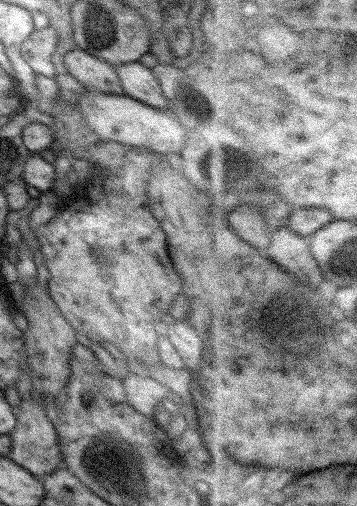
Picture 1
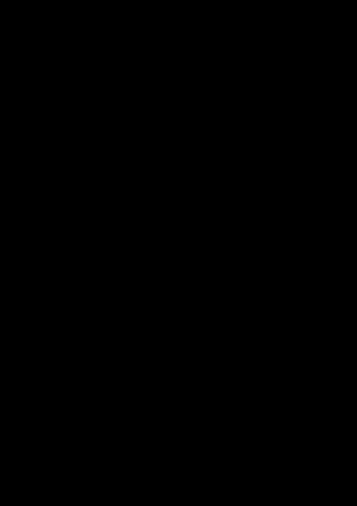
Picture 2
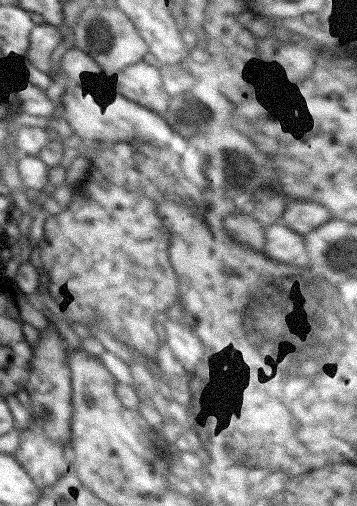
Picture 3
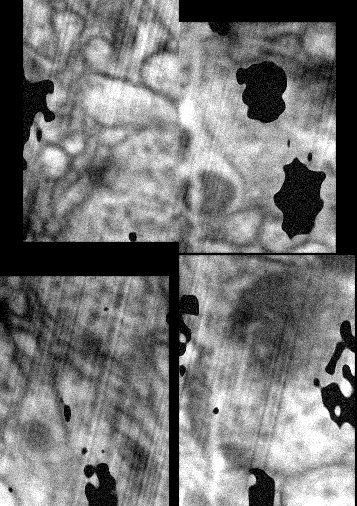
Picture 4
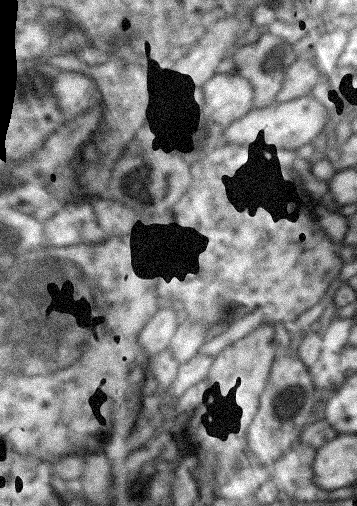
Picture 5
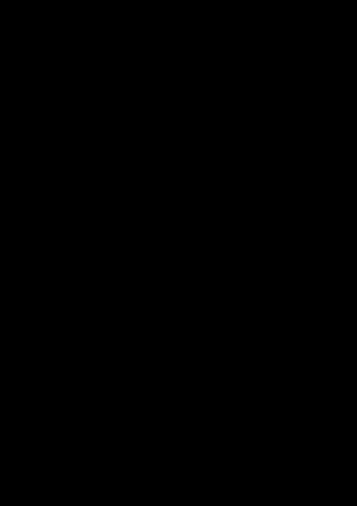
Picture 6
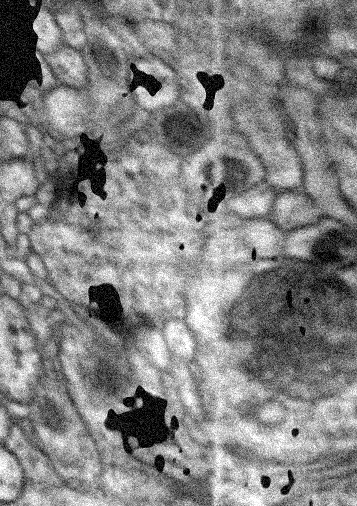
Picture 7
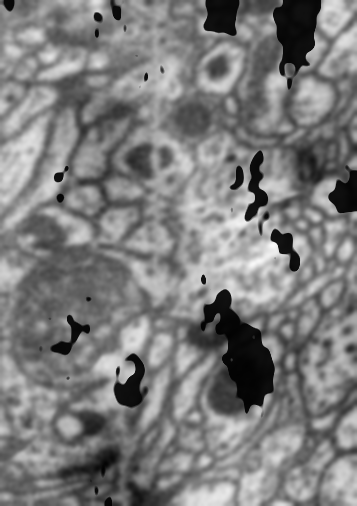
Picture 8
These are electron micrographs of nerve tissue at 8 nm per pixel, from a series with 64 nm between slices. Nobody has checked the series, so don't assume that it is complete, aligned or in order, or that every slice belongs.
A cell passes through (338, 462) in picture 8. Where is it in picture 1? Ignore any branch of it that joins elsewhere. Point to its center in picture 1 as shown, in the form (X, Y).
(15, 487)

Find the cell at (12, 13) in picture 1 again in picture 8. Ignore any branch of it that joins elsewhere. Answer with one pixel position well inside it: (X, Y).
(345, 57)

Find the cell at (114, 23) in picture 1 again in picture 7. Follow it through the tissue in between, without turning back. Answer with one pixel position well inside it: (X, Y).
(109, 66)

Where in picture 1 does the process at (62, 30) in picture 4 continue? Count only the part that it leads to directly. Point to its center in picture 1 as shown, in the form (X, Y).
(37, 49)

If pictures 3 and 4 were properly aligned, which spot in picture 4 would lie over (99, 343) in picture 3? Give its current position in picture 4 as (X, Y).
(89, 366)

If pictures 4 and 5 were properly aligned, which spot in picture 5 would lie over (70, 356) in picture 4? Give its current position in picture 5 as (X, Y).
(258, 321)

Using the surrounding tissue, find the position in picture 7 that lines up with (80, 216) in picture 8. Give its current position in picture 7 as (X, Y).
(293, 229)

